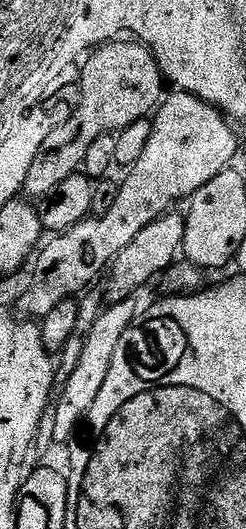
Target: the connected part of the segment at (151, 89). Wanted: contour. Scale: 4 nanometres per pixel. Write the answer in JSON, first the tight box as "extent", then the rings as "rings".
{"extent":[22,40,164,199],"rings":[[[112,40],[98,47],[87,60],[81,66],[80,95],[73,115],[49,132],[49,140],[41,144],[33,160],[33,168],[29,168],[29,176],[22,189],[24,195],[28,194],[28,199],[46,199],[54,194],[57,187],[69,180],[69,176],[80,173],[86,153],[95,140],[103,135],[114,135],[135,121],[146,119],[164,97],[163,72],[150,50],[138,41]]]}

